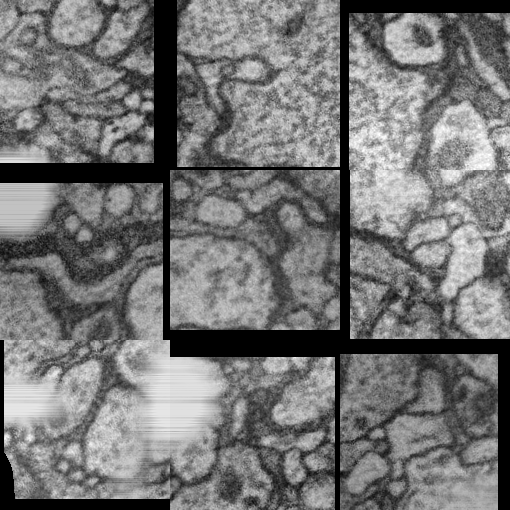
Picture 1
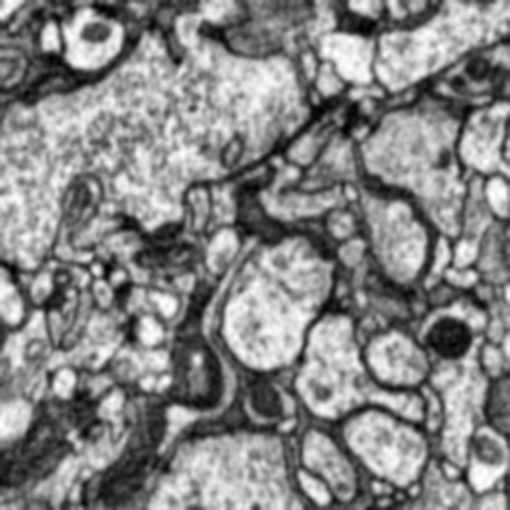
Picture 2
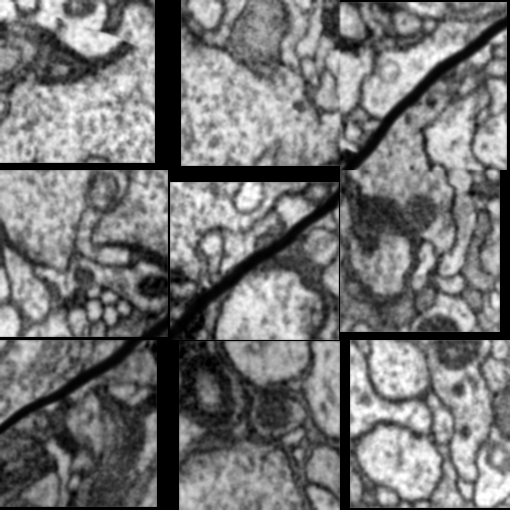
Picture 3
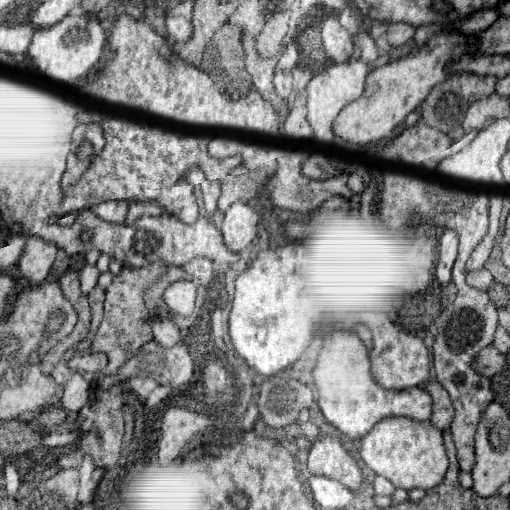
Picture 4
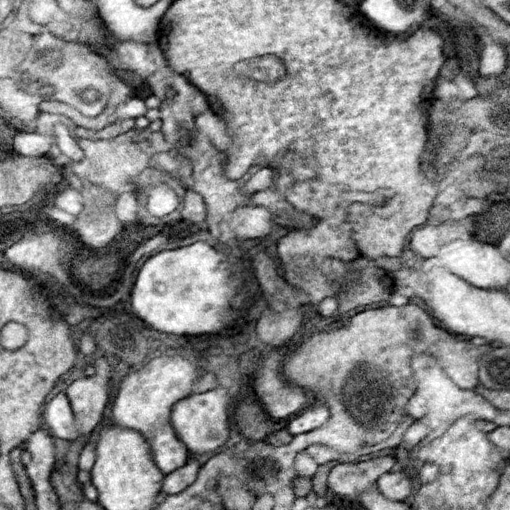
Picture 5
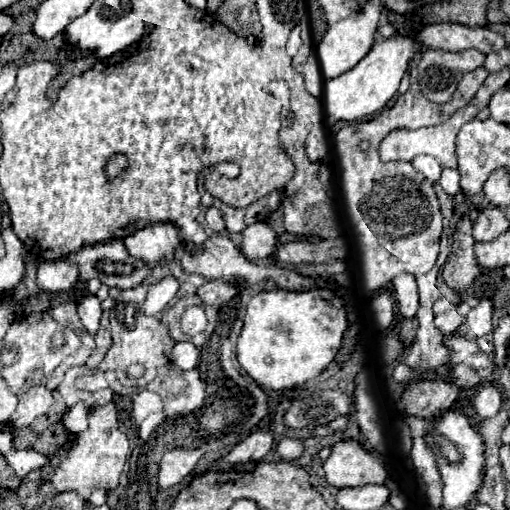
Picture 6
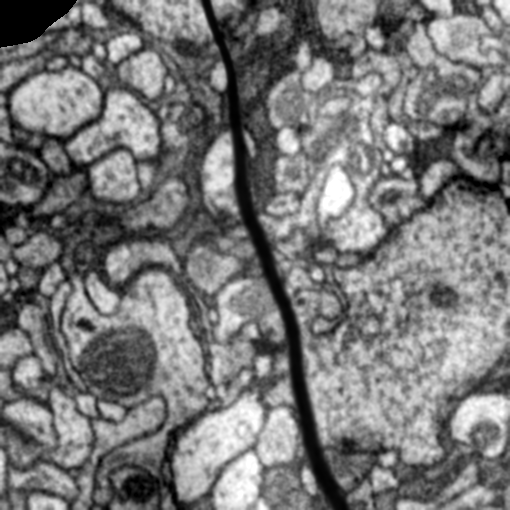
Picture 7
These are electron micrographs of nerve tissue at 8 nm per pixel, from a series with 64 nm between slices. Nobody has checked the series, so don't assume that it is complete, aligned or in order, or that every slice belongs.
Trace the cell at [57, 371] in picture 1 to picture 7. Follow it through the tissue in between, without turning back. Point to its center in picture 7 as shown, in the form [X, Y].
[120, 46]

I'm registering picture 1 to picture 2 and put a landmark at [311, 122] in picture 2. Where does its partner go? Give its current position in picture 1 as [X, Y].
[391, 252]

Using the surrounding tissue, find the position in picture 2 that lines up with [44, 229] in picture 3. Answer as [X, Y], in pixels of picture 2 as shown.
[23, 236]

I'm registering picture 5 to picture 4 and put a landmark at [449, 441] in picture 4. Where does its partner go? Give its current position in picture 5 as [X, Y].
[150, 502]

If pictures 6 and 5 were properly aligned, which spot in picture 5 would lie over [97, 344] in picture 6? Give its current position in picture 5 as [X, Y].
[102, 129]

